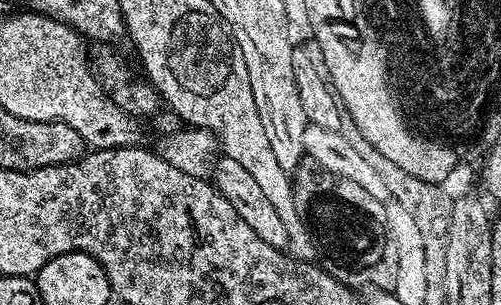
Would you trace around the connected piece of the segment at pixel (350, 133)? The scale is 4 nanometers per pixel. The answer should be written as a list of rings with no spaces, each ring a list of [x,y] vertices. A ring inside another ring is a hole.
[[[350,118],[347,119],[347,128],[339,133],[341,138],[345,138],[345,142],[350,142],[375,167],[377,174],[385,181],[385,187],[389,189],[390,199],[401,202],[401,207],[415,219],[421,238],[425,241],[425,279],[432,286],[442,285],[445,278],[445,246],[449,234],[452,201],[452,197],[447,196],[446,187],[413,178],[413,174],[408,174],[406,170],[401,170],[401,166],[397,166],[389,158],[384,158],[378,150],[373,150],[373,145],[366,140],[365,134],[361,134],[361,130],[357,130]]]

